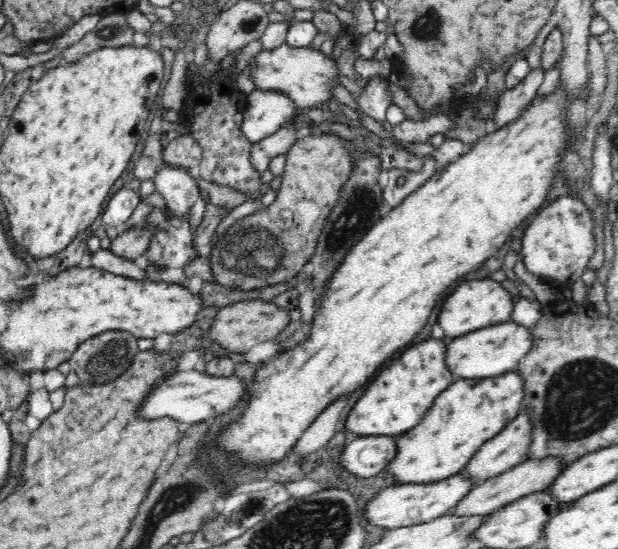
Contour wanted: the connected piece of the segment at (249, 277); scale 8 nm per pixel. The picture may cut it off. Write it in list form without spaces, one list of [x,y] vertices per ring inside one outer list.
[[[315,133],[296,139],[284,157],[281,188],[276,192],[274,201],[268,207],[236,220],[205,250],[209,253],[211,268],[209,282],[225,288],[251,291],[289,282],[299,271],[309,268],[309,261],[326,219],[339,199],[339,189],[347,182],[351,173],[351,154],[347,152],[345,141],[341,137]]]

